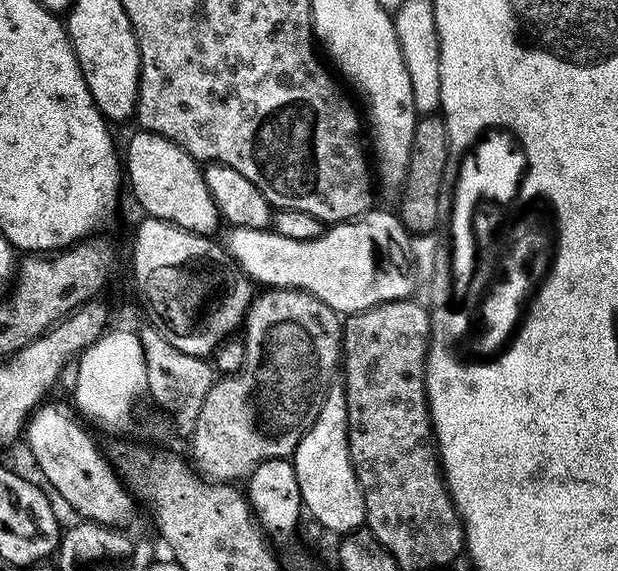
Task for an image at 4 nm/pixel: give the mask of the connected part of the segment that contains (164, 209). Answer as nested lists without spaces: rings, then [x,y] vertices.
[[[137,130],[137,135],[128,143],[128,159],[126,155],[126,183],[132,186],[132,195],[138,206],[144,210],[145,216],[161,219],[167,223],[178,225],[182,229],[192,231],[195,235],[211,236],[212,231],[222,227],[222,218],[218,205],[210,193],[204,180],[201,164],[186,149],[182,149],[174,141],[162,137],[153,131]]]

